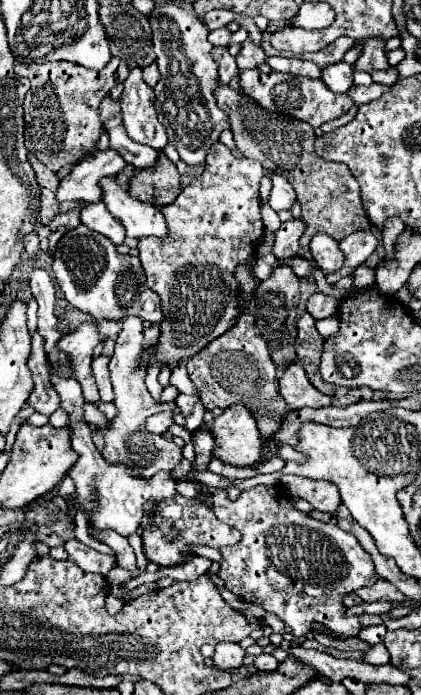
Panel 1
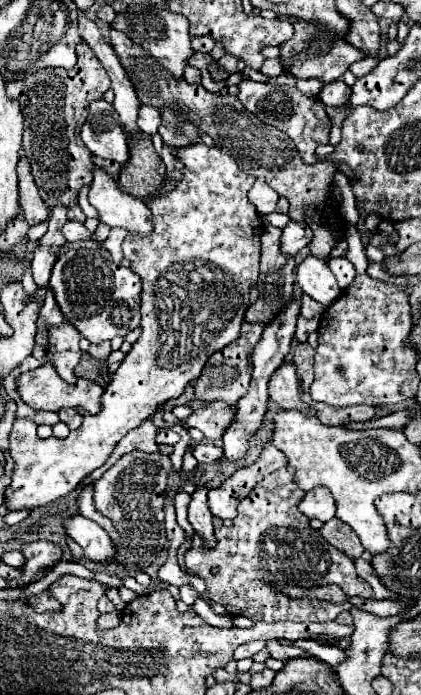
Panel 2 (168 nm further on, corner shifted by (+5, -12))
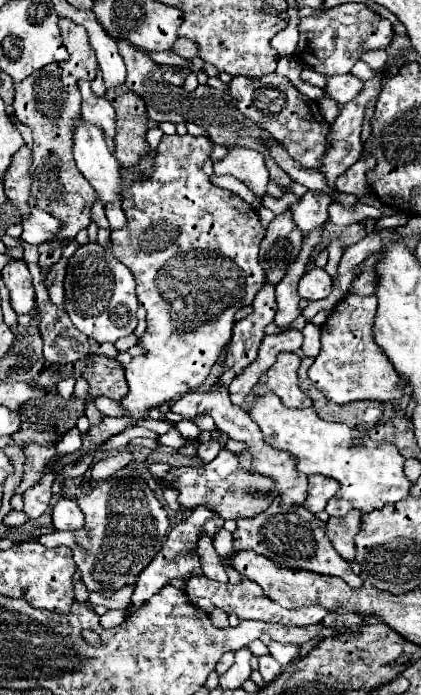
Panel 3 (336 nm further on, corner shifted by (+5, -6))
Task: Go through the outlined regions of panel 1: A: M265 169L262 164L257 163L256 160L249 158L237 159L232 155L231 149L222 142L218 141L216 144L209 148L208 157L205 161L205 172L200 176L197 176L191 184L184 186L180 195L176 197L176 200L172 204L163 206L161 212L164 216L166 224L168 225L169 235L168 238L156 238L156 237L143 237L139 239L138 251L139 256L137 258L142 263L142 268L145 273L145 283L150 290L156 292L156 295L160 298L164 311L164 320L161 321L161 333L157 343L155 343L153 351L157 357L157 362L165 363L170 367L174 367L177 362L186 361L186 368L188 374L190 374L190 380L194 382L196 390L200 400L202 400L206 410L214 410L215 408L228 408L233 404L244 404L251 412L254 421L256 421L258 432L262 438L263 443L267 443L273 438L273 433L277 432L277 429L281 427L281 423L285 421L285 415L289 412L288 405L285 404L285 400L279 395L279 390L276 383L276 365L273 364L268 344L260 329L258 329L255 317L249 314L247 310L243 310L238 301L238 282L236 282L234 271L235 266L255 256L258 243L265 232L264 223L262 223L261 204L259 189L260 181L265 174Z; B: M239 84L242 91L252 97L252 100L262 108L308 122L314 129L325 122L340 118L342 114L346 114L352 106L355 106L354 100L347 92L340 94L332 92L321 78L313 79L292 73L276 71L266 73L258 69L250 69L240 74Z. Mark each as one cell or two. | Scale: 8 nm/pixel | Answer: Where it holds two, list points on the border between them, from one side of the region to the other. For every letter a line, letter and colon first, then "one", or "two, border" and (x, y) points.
A: two, border (242, 309), (235, 321), (222, 334), (217, 335), (186, 361)
B: one

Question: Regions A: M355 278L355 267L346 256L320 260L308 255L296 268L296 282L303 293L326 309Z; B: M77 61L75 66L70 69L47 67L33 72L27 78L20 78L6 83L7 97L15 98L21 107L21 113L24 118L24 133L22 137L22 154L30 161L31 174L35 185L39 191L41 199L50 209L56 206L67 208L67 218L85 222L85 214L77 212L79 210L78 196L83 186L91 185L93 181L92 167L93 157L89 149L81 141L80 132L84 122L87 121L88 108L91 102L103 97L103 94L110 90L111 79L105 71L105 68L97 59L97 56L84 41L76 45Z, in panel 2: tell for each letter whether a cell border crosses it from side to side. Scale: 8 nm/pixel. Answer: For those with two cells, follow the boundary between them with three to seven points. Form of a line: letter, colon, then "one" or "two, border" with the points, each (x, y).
A: two, border (327, 261), (330, 272), (341, 291)
B: one

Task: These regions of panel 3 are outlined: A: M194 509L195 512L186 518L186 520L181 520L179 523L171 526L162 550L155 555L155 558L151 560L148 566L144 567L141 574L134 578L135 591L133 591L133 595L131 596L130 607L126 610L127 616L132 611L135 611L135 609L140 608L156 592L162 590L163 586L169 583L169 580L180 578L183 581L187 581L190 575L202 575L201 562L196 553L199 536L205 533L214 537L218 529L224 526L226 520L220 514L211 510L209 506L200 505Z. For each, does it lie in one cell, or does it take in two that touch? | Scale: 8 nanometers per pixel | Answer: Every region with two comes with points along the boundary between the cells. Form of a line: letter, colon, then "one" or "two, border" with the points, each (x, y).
A: one

